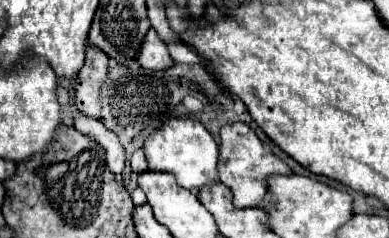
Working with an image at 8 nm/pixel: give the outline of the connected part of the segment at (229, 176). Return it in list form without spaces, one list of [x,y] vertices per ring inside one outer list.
[[[230,124],[220,130],[220,160],[218,160],[218,178],[234,194],[236,208],[258,208],[268,192],[268,178],[274,174],[290,176],[292,170],[288,164],[282,164],[278,156],[268,152],[256,132],[246,124]]]

